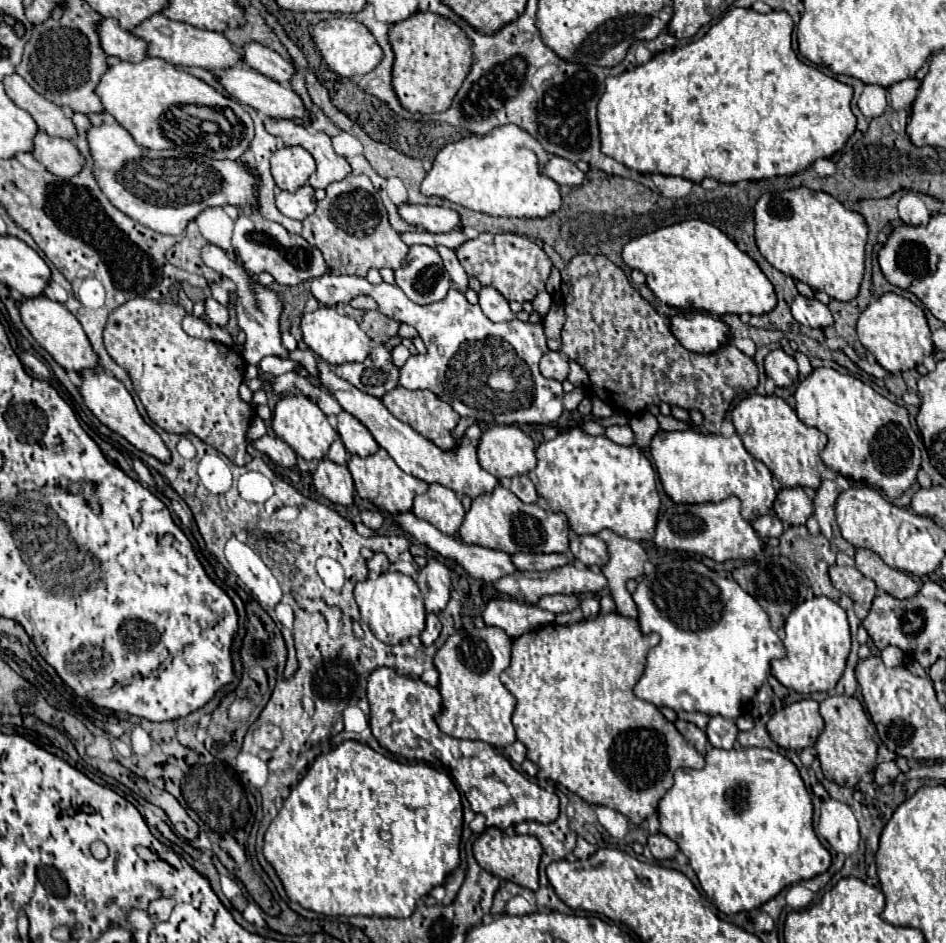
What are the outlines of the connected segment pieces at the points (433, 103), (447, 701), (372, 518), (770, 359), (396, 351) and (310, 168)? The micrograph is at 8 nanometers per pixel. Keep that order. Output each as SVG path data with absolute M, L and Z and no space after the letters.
M418 11L390 29L390 43L396 53L392 83L402 107L412 113L446 111L474 65L472 45L462 27L438 13Z
M498 627L454 633L438 649L434 665L440 673L440 695L444 711L436 717L438 727L456 739L478 739L492 747L506 747L516 741L512 713L516 697L502 685L500 673L510 665L512 639Z
M364 511L362 513L362 523L372 527L372 529L380 529L382 523L384 523L384 517L380 511Z
M774 349L764 359L766 375L774 379L778 387L788 387L798 379L798 367L792 355L784 353L782 349Z
M398 345L398 347L394 347L394 349L392 349L392 361L394 361L394 365L396 365L396 367L402 367L402 365L408 361L408 357L410 357L408 347Z
M282 147L274 151L270 163L274 181L284 191L296 191L302 187L316 169L314 157L302 147Z

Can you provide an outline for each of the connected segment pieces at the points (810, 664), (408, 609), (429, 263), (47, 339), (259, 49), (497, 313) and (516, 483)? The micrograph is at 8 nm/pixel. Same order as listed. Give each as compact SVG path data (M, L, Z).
M812 597L798 605L784 625L786 657L772 661L772 675L798 693L830 691L844 673L846 657L850 653L850 625L846 611L828 597Z
M386 571L376 579L360 581L354 587L354 599L360 607L362 621L368 623L372 633L388 645L396 645L402 639L420 635L424 631L426 611L424 611L422 595L420 595L420 589L414 583L414 579L408 575L402 575L398 571Z
M412 245L406 261L394 271L396 285L416 303L428 305L446 297L450 275L446 273L436 249Z
M36 297L36 299L26 299L24 303L18 305L22 321L26 329L32 333L32 337L38 341L40 347L44 347L58 365L62 365L66 371L76 371L80 373L82 369L94 369L94 365L100 365L100 357L92 349L90 339L86 337L80 321L60 303L48 299L48 297Z
M248 43L242 51L242 57L244 57L244 63L258 69L262 75L278 81L280 85L288 85L290 77L294 77L292 61L280 57L276 51L260 43Z
M482 287L480 293L480 307L484 311L484 315L492 321L510 321L516 315L510 311L508 301L502 297L502 293L498 293L498 289L490 289L490 287Z
M516 475L510 481L510 491L524 503L534 503L538 499L534 483L528 479L528 475Z

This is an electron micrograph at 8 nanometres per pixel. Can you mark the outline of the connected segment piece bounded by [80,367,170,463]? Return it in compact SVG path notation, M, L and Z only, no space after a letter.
M96 367L94 371L82 371L80 377L82 377L80 393L84 397L86 407L96 415L96 419L100 419L114 433L122 435L136 449L140 449L140 451L156 457L162 463L170 463L170 451L164 445L162 437L144 421L144 417L140 415L140 411L136 409L136 403L134 403L132 395L126 391L126 387L118 379L110 377L102 367Z

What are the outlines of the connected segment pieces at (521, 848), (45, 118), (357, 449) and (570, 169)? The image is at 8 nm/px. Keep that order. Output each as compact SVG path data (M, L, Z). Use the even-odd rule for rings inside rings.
M488 827L474 843L474 857L484 871L488 871L500 879L518 883L522 887L528 887L532 891L538 889L540 855L542 855L542 845L536 837L532 837L532 835L512 835L510 837L496 827Z
M10 75L4 79L4 87L8 97L22 109L26 109L34 121L38 123L40 131L48 135L56 135L62 139L76 137L74 121L64 113L62 107L46 101L40 93L36 93L20 75Z
M338 413L338 433L350 453L358 453L362 457L372 455L372 437L370 431L350 413Z
M554 155L546 167L544 167L544 173L554 179L558 185L580 185L584 181L584 173L572 163L572 161L566 161L564 157L558 157Z

